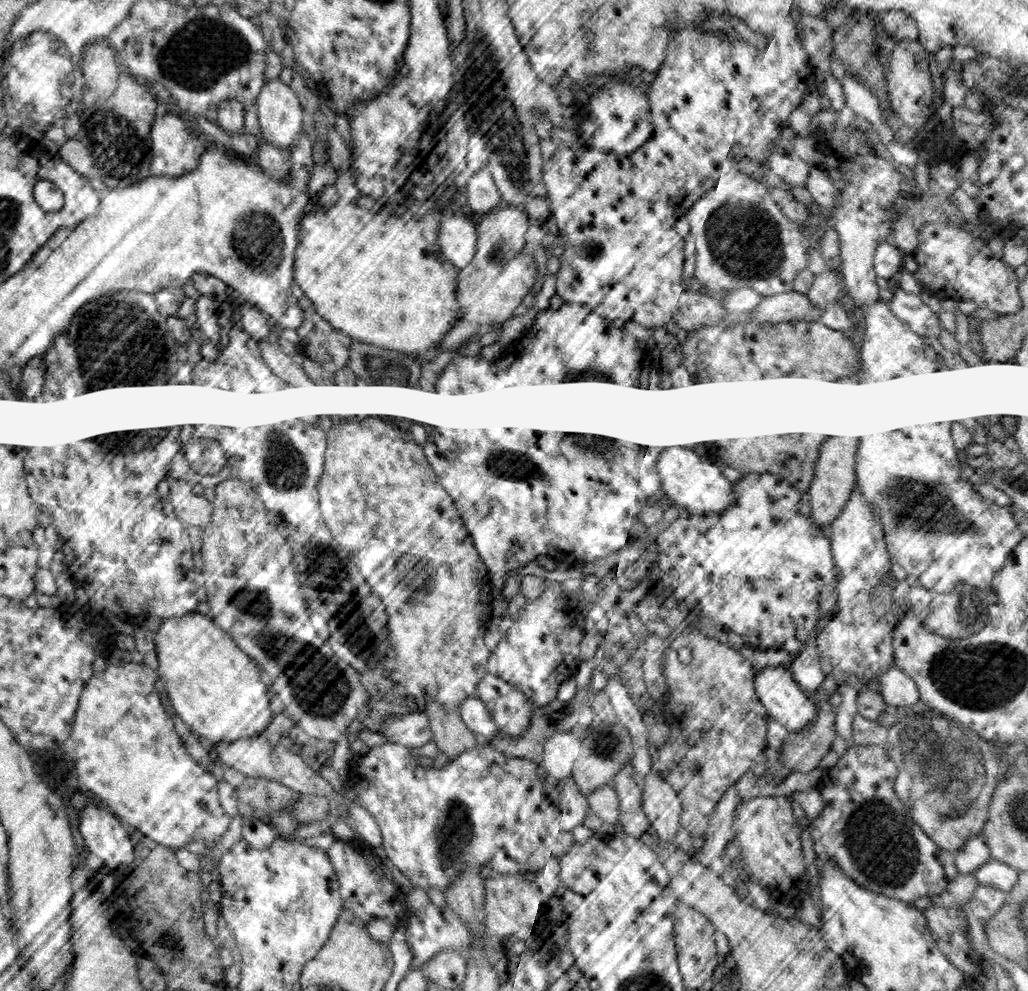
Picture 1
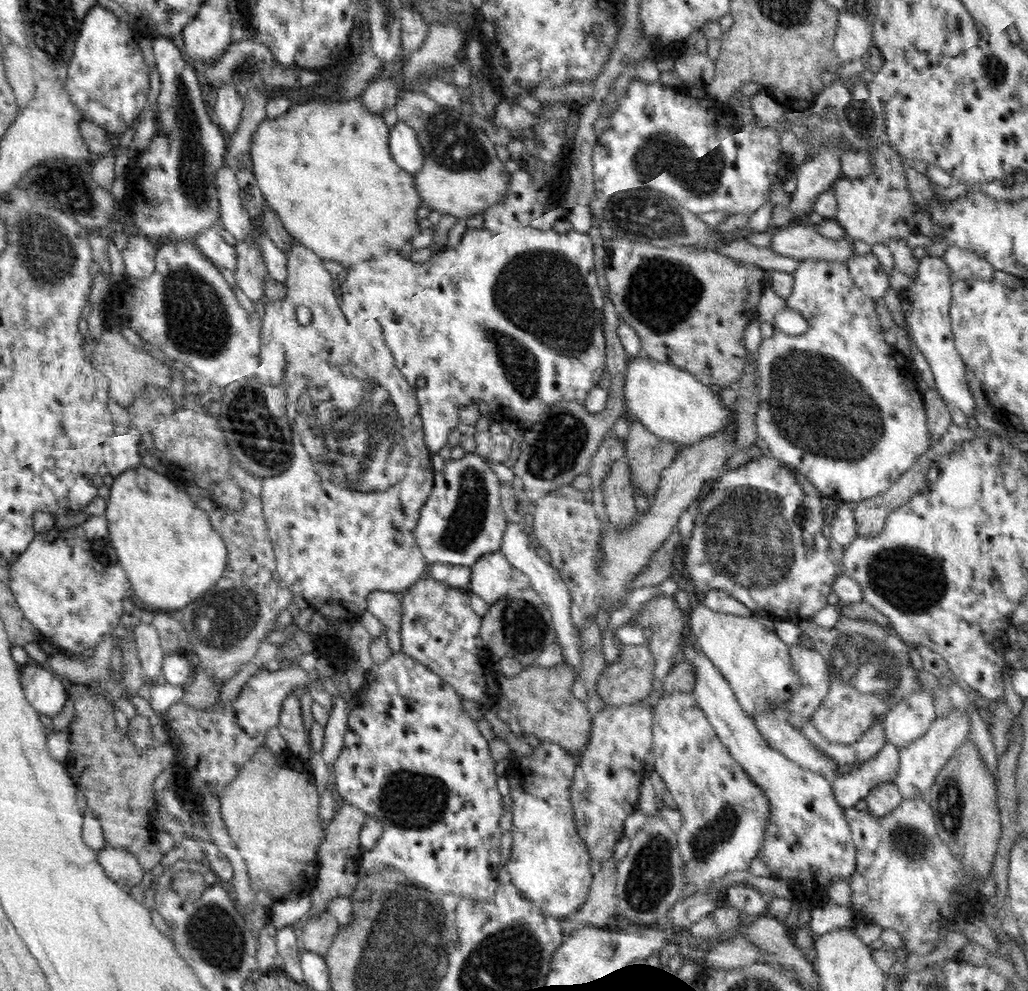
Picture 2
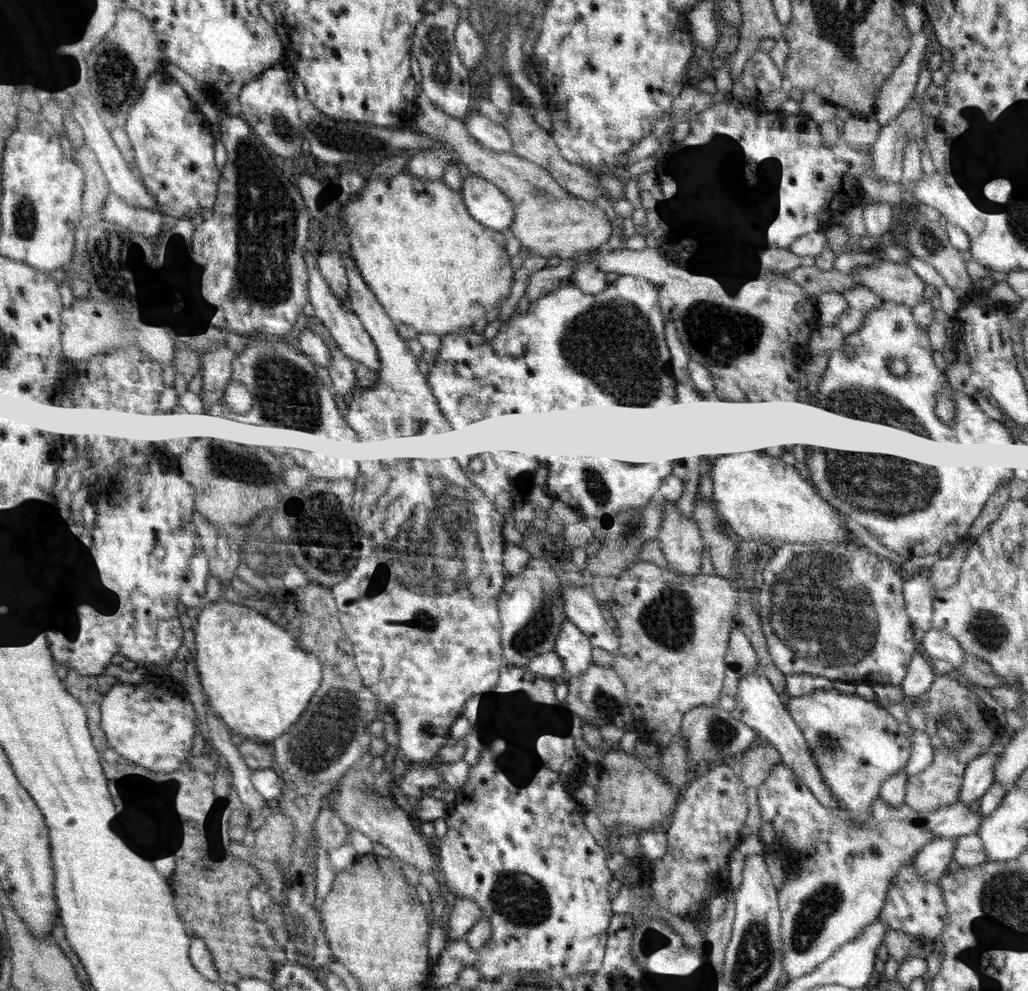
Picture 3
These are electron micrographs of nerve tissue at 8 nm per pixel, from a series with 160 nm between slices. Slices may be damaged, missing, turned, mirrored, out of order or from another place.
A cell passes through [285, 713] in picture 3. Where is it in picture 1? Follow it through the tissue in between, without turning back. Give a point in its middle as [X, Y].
[216, 689]

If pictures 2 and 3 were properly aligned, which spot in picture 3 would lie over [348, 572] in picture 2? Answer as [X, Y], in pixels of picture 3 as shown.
[430, 676]

